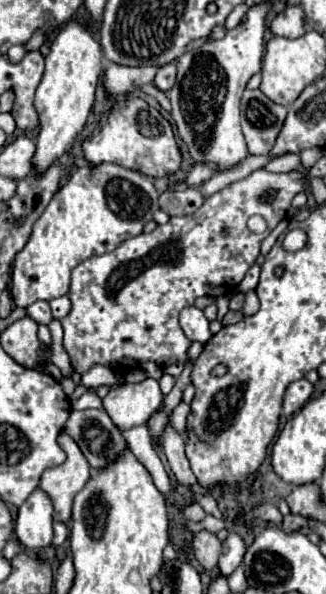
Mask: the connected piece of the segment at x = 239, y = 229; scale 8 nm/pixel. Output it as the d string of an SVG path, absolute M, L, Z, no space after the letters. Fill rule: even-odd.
M259 169L259 171L253 171L249 177L245 177L245 179L241 179L241 181L235 181L235 183L223 187L221 191L213 193L211 197L207 197L205 203L203 203L203 207L197 209L193 215L171 217L165 225L157 225L151 233L141 233L141 235L137 235L137 237L127 239L125 243L121 243L121 245L119 245L115 251L111 251L111 253L97 255L97 257L89 257L89 259L81 261L81 263L73 269L73 273L71 273L69 299L71 299L71 305L73 305L73 307L71 307L69 315L67 315L65 319L61 319L61 325L63 325L63 331L65 331L65 335L63 335L63 345L65 345L65 349L67 349L69 357L71 357L71 367L73 367L73 371L77 371L77 373L83 375L85 371L89 371L89 367L91 367L93 363L109 365L111 361L117 361L117 363L119 363L123 357L131 357L131 359L135 359L137 363L155 361L161 369L165 369L165 367L169 367L169 365L173 365L173 363L177 363L177 361L183 361L183 363L185 363L185 361L187 361L187 351L189 351L189 347L191 347L191 339L187 339L185 333L183 333L183 329L179 327L179 311L181 311L183 307L193 305L197 297L203 297L203 295L221 297L221 287L223 287L223 285L227 285L227 287L231 287L231 289L237 287L237 285L243 281L243 277L245 277L245 273L249 271L249 267L255 263L255 259L257 259L257 255L259 255L261 241L271 233L271 229L273 229L281 219L285 219L285 213L287 213L287 209L289 209L289 203L291 203L291 199L295 197L295 193L299 193L299 191L307 191L303 173L295 173L295 171L291 171L291 173L269 173L269 171L265 171L265 169ZM251 215L261 215L261 217L267 221L267 231L265 231L263 235L255 235L255 233L251 233L251 231L247 229L247 221L249 221Z

